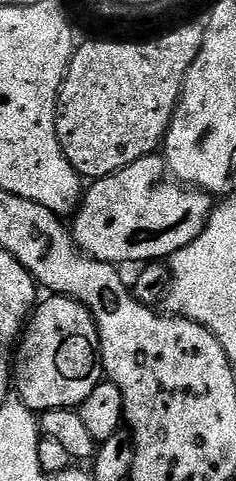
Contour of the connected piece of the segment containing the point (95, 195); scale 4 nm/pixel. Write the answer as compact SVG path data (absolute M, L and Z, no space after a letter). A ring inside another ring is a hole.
M162 156L142 157L121 172L92 180L86 186L85 196L79 202L78 210L73 217L73 236L75 244L88 257L109 261L116 267L122 266L122 261L159 263L171 258L177 251L181 251L181 247L193 243L197 235L201 235L207 220L211 218L212 208L212 194L169 179L167 163Z

